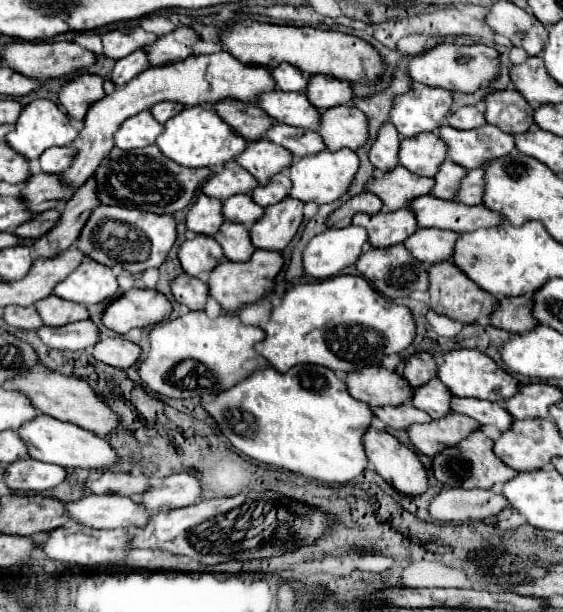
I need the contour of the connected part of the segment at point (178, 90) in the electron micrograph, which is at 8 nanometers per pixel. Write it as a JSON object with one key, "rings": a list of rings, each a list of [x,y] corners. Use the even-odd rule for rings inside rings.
{"rings":[[[211,53],[211,55],[199,55],[199,57],[187,57],[185,61],[173,63],[173,65],[161,65],[161,67],[149,67],[141,71],[137,77],[133,77],[123,87],[117,87],[113,93],[105,95],[105,99],[93,103],[85,115],[85,127],[79,131],[77,139],[71,143],[71,147],[77,151],[73,157],[73,163],[67,171],[61,173],[61,183],[65,187],[79,189],[97,169],[101,159],[109,155],[113,149],[113,135],[117,127],[131,115],[141,113],[143,109],[151,109],[159,101],[177,101],[181,105],[193,107],[193,105],[213,105],[219,99],[235,97],[245,103],[255,103],[259,93],[273,91],[273,79],[269,79],[269,69],[263,67],[245,67],[243,63],[237,63],[231,55]]]}

